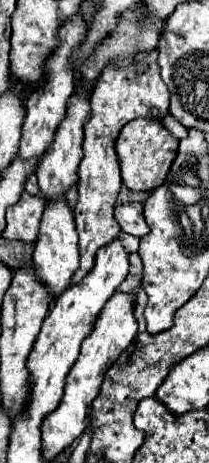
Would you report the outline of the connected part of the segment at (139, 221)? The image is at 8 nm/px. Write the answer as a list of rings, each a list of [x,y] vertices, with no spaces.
[[[143,203],[117,205],[115,219],[125,233],[131,233],[135,237],[143,237],[145,233],[149,233],[149,225],[145,223],[145,217],[143,217]]]

